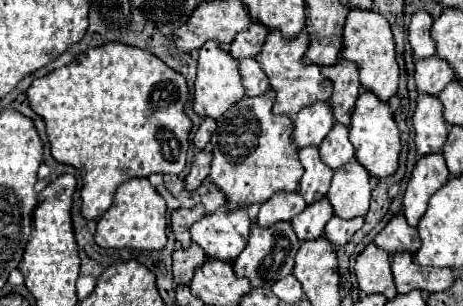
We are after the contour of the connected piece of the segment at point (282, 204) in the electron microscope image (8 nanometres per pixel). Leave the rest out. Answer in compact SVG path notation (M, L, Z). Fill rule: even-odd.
M290 192L290 194L274 194L274 198L270 198L270 202L264 202L260 206L256 224L266 228L272 226L274 222L286 222L292 220L296 214L300 214L306 208L300 192Z

